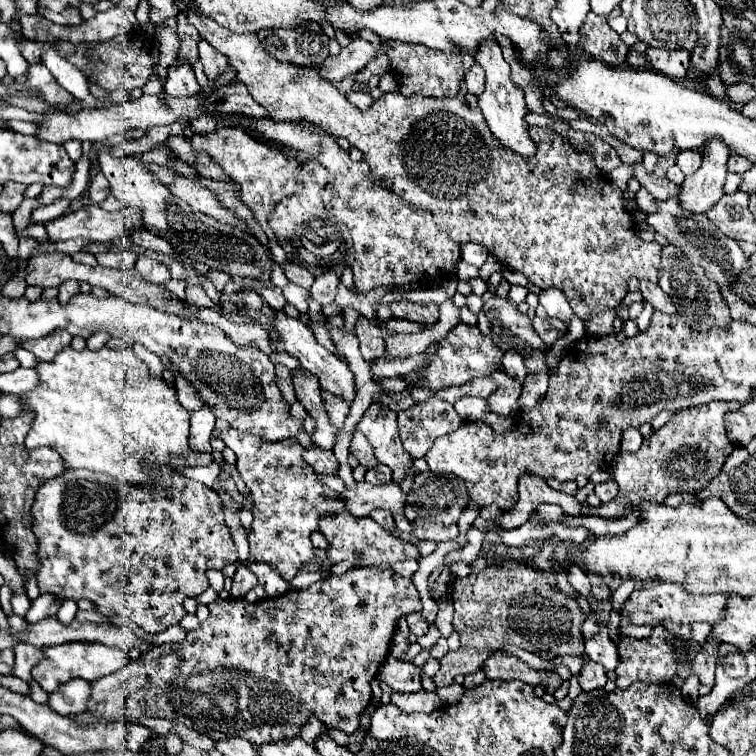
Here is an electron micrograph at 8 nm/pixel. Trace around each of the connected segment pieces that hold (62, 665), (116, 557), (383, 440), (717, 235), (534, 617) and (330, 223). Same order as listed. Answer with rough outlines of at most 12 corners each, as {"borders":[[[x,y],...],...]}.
{"borders":[[[101,642],[45,648],[33,678],[49,694],[69,678],[95,682],[129,662]],[[67,470],[31,508],[37,584],[149,634],[237,560],[217,492]],[[375,402],[357,430],[375,458],[391,468],[393,482],[407,478],[413,458],[397,430],[397,414]],[[677,198],[647,224],[721,288],[747,266],[735,240]],[[517,560],[449,586],[447,686],[515,644],[583,654],[579,604]],[[309,160],[303,190],[269,216],[277,242],[315,276],[353,264],[347,226],[321,190],[327,170]]]}

